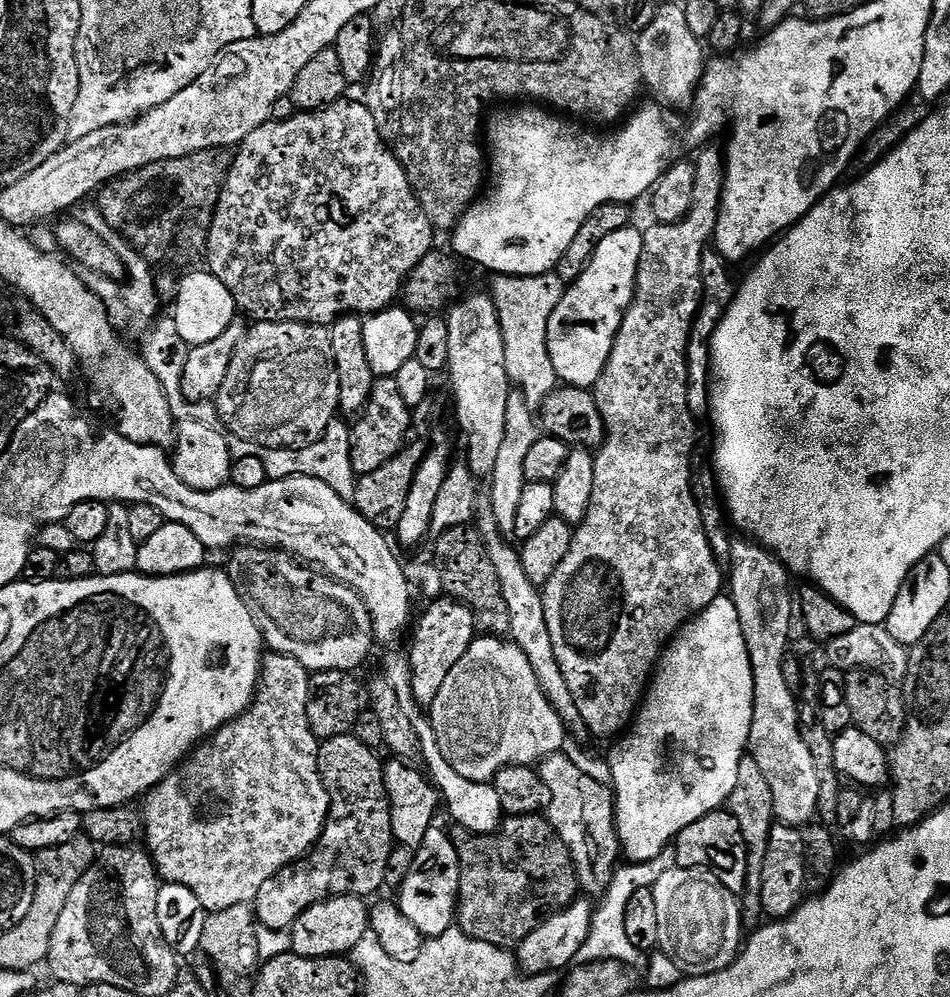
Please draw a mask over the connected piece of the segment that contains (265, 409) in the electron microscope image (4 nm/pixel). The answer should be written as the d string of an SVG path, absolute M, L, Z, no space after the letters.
M266 320L253 323L236 348L230 370L226 370L226 378L214 403L219 423L235 439L248 441L253 446L295 449L322 439L331 420L338 416L340 407L338 370L335 368L329 329L299 320Z

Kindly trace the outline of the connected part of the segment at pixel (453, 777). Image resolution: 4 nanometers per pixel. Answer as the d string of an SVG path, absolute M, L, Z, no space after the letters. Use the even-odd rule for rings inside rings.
M411 687L400 688L400 701L402 710L406 710L406 714L410 714L410 722L414 722L414 730L418 730L422 760L423 763L428 763L427 775L435 784L436 791L440 793L443 807L445 809L448 807L449 814L464 827L461 829L467 830L469 833L491 834L495 832L506 816L502 810L502 802L498 802L498 790L494 790L491 783L479 784L470 782L470 778L462 778L462 774L458 774L458 770L454 770L454 766L450 766L450 762L446 762L446 758L438 746L438 738L432 729L431 719L426 715L425 709L420 707L416 697L412 695Z

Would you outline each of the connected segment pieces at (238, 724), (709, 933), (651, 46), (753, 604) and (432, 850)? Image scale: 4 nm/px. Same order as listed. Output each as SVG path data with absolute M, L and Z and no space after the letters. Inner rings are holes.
M272 652L265 655L262 661L260 682L256 690L252 704L240 716L235 716L228 724L224 724L213 732L211 737L196 745L161 784L152 787L151 792L143 797L143 839L148 839L146 851L152 857L152 863L156 865L156 871L161 881L169 884L181 884L186 890L194 890L198 894L198 902L202 902L205 912L217 912L226 910L226 906L238 906L239 904L252 904L255 901L258 890L274 874L278 874L293 860L299 860L308 855L316 847L317 840L324 832L324 824L328 821L328 791L324 789L324 780L320 776L320 745L315 734L310 730L310 722L306 714L306 702L308 701L308 682L310 673L293 656L287 656L281 652Z
M675 866L659 873L651 890L658 914L659 951L674 958L685 977L705 976L730 967L742 947L742 908L734 893L726 890L712 872Z
M661 3L654 22L650 22L650 26L646 26L646 30L639 33L636 40L640 74L647 91L649 88L661 105L684 103L687 105L695 97L696 88L704 77L706 67L704 52L706 53L705 45L690 31L690 25L686 23L683 7L679 3Z
M751 538L733 539L730 595L742 622L742 634L746 638L746 650L750 654L754 674L754 718L748 739L750 758L758 762L758 770L762 770L762 778L766 778L766 786L770 786L770 798L774 798L773 817L781 824L789 824L792 828L799 829L813 823L817 815L819 788L814 761L799 732L798 696L794 689L786 686L786 677L782 675L782 662L790 652L788 635L792 632L792 616L794 620L794 588L792 592L788 579L790 573L776 553L769 552Z
M440 826L426 830L426 838L422 838L422 846L415 849L409 874L398 885L398 892L402 914L418 926L424 937L441 936L454 927L456 901L460 899L460 863L455 839L448 837Z

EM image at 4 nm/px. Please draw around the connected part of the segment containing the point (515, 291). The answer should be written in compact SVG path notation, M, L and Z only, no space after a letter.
M550 271L536 276L501 276L492 278L490 294L499 314L504 345L506 346L507 374L526 403L537 409L558 386L557 371L550 359L548 328L550 316L564 297L565 284Z

